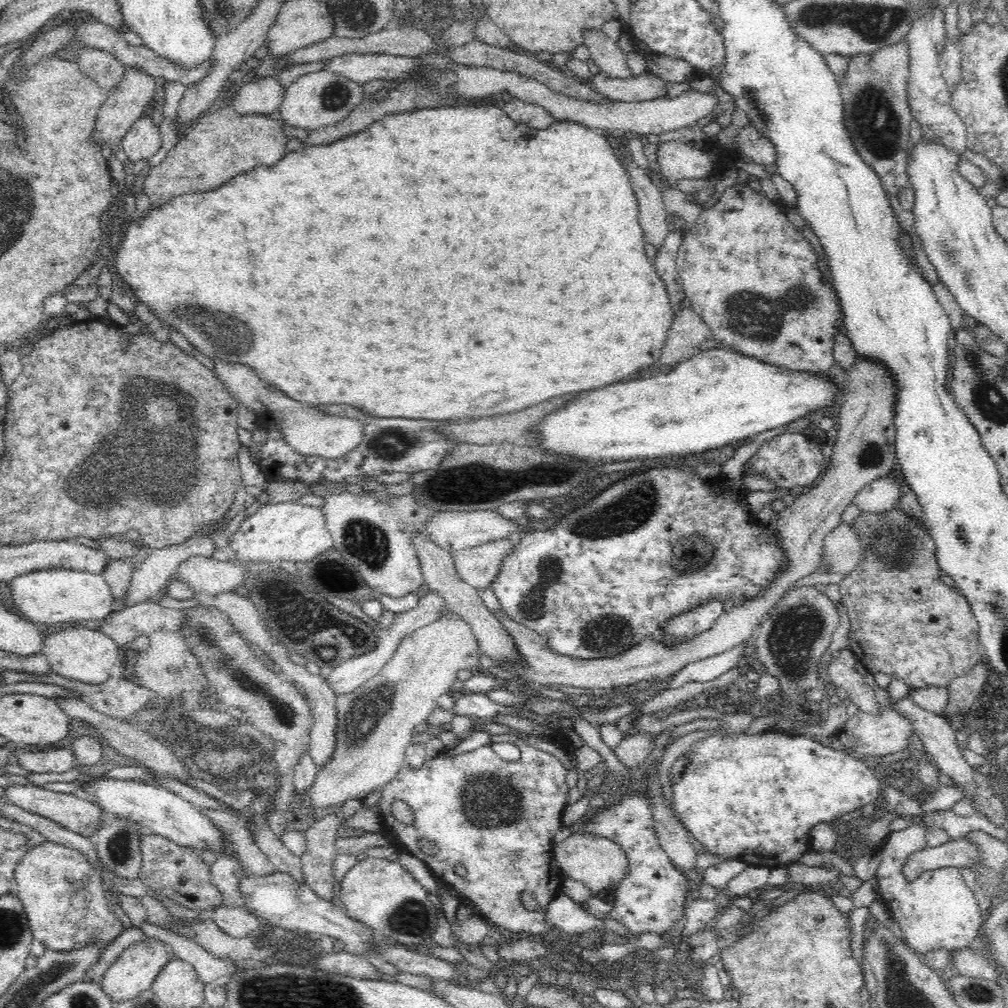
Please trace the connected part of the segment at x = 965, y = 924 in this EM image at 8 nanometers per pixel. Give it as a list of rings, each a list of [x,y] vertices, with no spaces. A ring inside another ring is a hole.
[[[915,822],[900,831],[891,831],[886,837],[875,876],[878,880],[878,897],[904,932],[902,940],[915,953],[926,955],[937,949],[950,951],[968,947],[980,935],[985,918],[974,892],[962,879],[958,867],[925,870],[913,881],[906,879],[903,874],[905,864],[914,853],[927,847],[925,831]]]

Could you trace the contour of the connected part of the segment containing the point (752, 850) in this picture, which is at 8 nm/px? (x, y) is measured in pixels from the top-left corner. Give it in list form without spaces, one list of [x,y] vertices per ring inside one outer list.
[[[718,729],[716,734],[710,734],[706,738],[696,740],[689,748],[689,751],[682,756],[684,759],[683,771],[672,784],[673,798],[671,809],[679,818],[679,821],[686,827],[686,830],[698,839],[713,855],[730,857],[746,862],[748,865],[765,866],[776,868],[779,865],[794,863],[804,854],[811,851],[810,829],[819,822],[828,822],[840,817],[847,812],[860,810],[864,805],[870,802],[880,802],[880,781],[874,775],[873,767],[867,760],[855,759],[845,752],[844,748],[836,745],[835,747],[826,747],[816,740],[806,738],[802,735],[796,735],[792,732],[776,731],[766,729],[762,732],[748,733],[746,729],[735,734],[726,734],[726,729]]]

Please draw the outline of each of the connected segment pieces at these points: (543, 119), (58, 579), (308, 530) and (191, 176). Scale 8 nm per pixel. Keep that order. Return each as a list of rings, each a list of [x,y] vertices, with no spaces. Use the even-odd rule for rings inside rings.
[[[512,97],[502,109],[514,122],[535,129],[547,129],[555,122],[554,115],[548,109],[516,97]]]
[[[44,569],[18,575],[9,581],[10,604],[41,628],[70,621],[94,621],[112,612],[114,596],[101,574],[73,569]]]
[[[295,501],[265,504],[244,519],[229,537],[228,551],[233,557],[250,565],[263,561],[277,564],[281,561],[308,562],[333,548],[333,538],[327,529],[320,507],[301,505]]]
[[[230,103],[217,105],[200,120],[192,126],[188,126],[183,131],[182,137],[176,143],[176,146],[166,154],[166,158],[154,166],[149,168],[149,172],[145,178],[143,190],[151,200],[153,208],[160,208],[164,204],[168,204],[170,200],[174,200],[176,196],[182,194],[190,194],[190,192],[210,192],[211,189],[220,188],[222,184],[226,184],[228,180],[250,172],[258,166],[274,166],[278,164],[284,156],[286,156],[289,138],[282,132],[282,122],[270,119],[265,115],[242,115],[233,109]]]

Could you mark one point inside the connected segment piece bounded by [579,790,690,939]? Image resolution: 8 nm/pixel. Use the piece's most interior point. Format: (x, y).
(652, 897)

